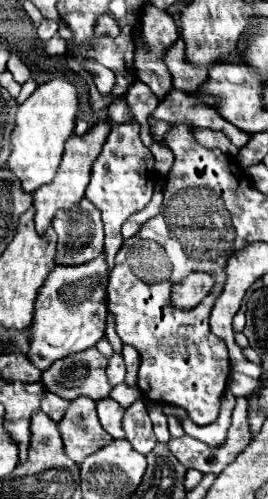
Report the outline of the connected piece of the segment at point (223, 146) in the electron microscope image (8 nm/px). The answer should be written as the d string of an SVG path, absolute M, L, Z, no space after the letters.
M197 128L195 130L195 138L197 142L206 148L219 148L223 153L235 156L239 149L231 144L231 140L223 134L223 132L215 132L215 130L205 130L205 128Z

